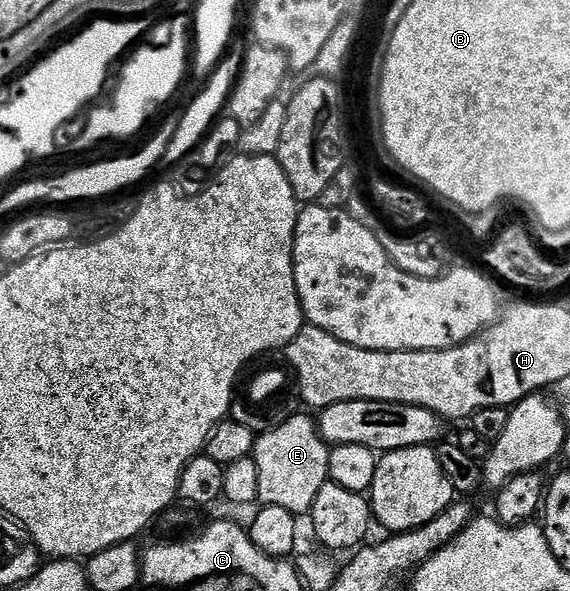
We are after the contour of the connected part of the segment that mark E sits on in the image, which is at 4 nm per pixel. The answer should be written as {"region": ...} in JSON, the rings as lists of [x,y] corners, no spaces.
{"region":[[[285,416],[280,424],[262,432],[256,438],[254,456],[258,467],[258,495],[260,505],[286,507],[297,515],[311,510],[318,491],[329,484],[328,455],[330,446],[320,437],[317,422],[308,417]]]}

